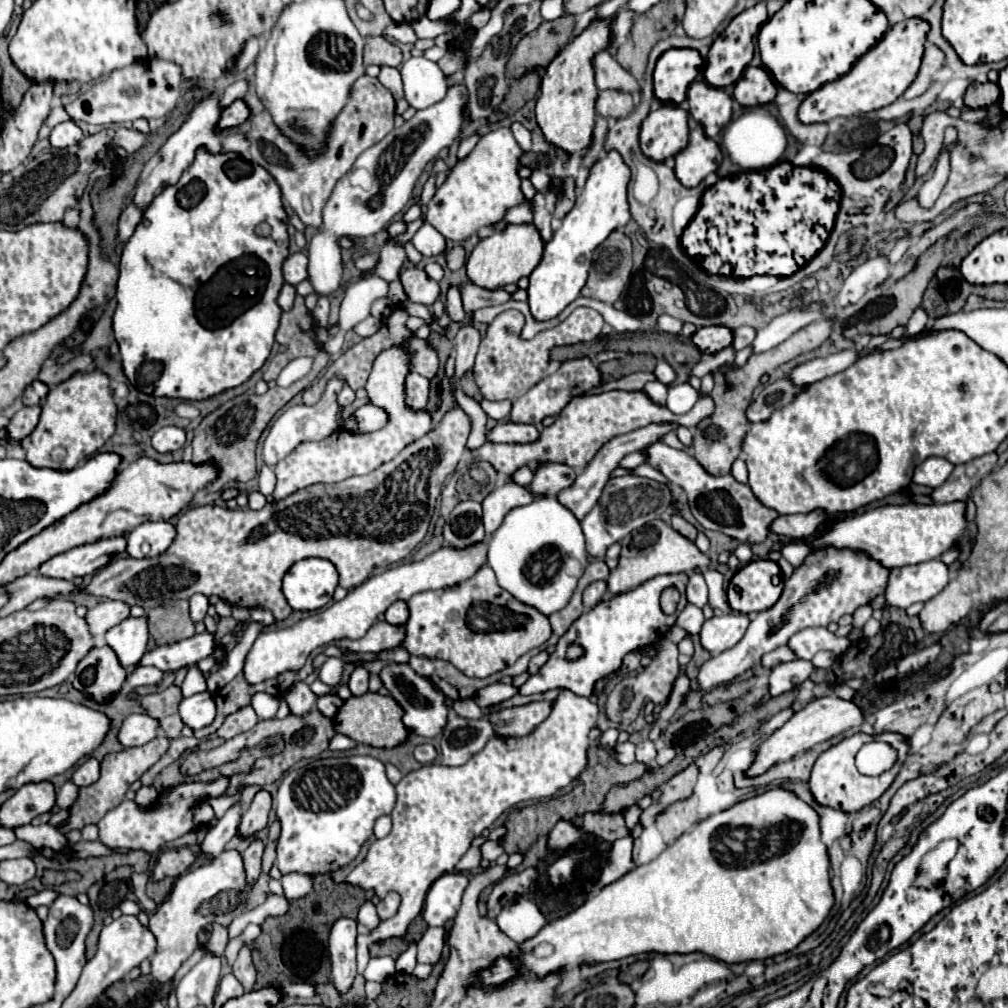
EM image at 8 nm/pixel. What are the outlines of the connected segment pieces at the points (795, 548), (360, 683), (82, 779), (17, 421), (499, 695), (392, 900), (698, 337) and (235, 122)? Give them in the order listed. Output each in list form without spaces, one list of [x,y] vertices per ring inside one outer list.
[[[795,541],[795,543],[785,545],[785,547],[781,549],[781,553],[783,553],[783,557],[785,557],[791,565],[797,567],[797,565],[809,555],[809,545],[803,543],[803,541]]]
[[[357,667],[351,673],[349,689],[351,689],[353,695],[365,695],[369,691],[369,671],[365,667]]]
[[[89,757],[83,761],[83,765],[79,765],[73,773],[73,783],[77,787],[85,787],[91,785],[99,779],[99,761],[95,757]]]
[[[39,405],[21,407],[21,409],[11,417],[11,421],[9,421],[9,425],[7,425],[7,441],[9,441],[11,445],[19,445],[19,441],[25,439],[25,437],[37,427],[39,411],[41,411]]]
[[[493,683],[493,685],[487,685],[483,689],[477,691],[477,695],[473,697],[473,701],[479,705],[479,707],[487,707],[487,705],[493,705],[493,703],[499,703],[499,701],[505,701],[509,697],[513,697],[517,693],[517,689],[513,685],[503,685],[503,683]]]
[[[389,893],[385,899],[381,899],[377,903],[377,913],[379,913],[379,919],[385,921],[385,919],[391,919],[397,909],[399,909],[399,903],[401,903],[401,897],[397,893]]]
[[[709,325],[693,333],[693,343],[701,353],[717,353],[733,343],[733,333],[725,325]]]
[[[241,99],[233,101],[229,107],[225,107],[223,115],[221,115],[221,121],[219,121],[219,129],[225,129],[225,127],[239,127],[241,123],[245,123],[249,119],[251,111],[249,111],[249,105]]]

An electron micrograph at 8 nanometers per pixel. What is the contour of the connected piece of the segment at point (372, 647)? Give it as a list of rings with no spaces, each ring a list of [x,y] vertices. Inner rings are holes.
[[[377,621],[375,625],[371,625],[365,637],[357,641],[341,639],[341,641],[335,641],[333,645],[339,649],[353,651],[353,653],[369,653],[369,651],[379,653],[379,651],[387,651],[387,649],[401,645],[403,635],[405,635],[403,625],[391,625],[387,621]]]

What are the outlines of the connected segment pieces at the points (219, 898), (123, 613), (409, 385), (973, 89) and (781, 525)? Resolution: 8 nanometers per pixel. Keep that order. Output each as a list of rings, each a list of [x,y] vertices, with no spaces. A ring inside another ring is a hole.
[[[235,849],[223,851],[203,865],[191,867],[187,873],[179,875],[167,899],[149,915],[149,927],[159,939],[159,951],[151,957],[151,979],[159,983],[171,981],[197,949],[197,933],[211,923],[229,927],[231,921],[247,909],[249,895],[251,887],[245,879],[243,857]]]
[[[101,601],[99,605],[87,609],[85,613],[89,633],[95,637],[97,645],[103,645],[99,643],[103,641],[103,635],[127,617],[129,617],[129,607],[127,603],[119,603],[119,601]]]
[[[409,373],[405,379],[405,403],[411,411],[423,411],[427,407],[429,381],[421,375]]]
[[[985,81],[985,83],[971,83],[965,93],[965,105],[971,109],[989,107],[1001,97],[1001,89],[997,83]]]
[[[815,509],[811,513],[799,513],[799,515],[781,515],[771,525],[771,531],[777,535],[787,535],[791,539],[809,539],[819,525],[825,521],[825,511]]]

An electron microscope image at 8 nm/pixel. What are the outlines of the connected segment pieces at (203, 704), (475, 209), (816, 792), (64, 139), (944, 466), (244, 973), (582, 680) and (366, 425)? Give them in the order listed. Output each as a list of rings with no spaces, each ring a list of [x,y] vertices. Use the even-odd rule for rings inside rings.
[[[205,691],[183,699],[183,703],[179,705],[179,713],[183,723],[191,729],[201,729],[209,725],[215,719],[215,703],[211,693]]]
[[[499,127],[483,135],[473,151],[459,159],[455,167],[449,171],[445,183],[437,189],[435,197],[427,205],[425,219],[449,241],[461,243],[469,237],[477,237],[477,231],[485,225],[493,225],[501,221],[507,209],[525,203],[525,195],[521,191],[519,177],[519,157],[523,149],[515,141],[509,127]]]
[[[887,731],[887,733],[881,733],[881,735],[865,735],[865,733],[855,733],[851,737],[845,737],[843,741],[839,741],[837,745],[833,745],[831,749],[827,749],[817,761],[815,761],[815,767],[811,771],[811,779],[809,779],[809,787],[811,787],[811,793],[813,797],[825,805],[825,807],[833,807],[833,809],[841,809],[845,813],[853,813],[853,811],[859,811],[863,809],[865,805],[873,803],[875,799],[879,799],[887,789],[889,785],[893,783],[893,779],[897,777],[899,769],[901,769],[901,763],[909,757],[909,741],[901,735],[901,733],[893,733],[893,731]],[[869,741],[887,741],[891,743],[897,751],[899,751],[899,759],[895,763],[893,769],[889,769],[887,773],[879,775],[879,777],[865,777],[857,771],[855,767],[855,755],[857,751],[861,749],[863,743],[869,743]]]
[[[65,121],[61,125],[57,125],[51,135],[49,135],[49,141],[53,147],[69,147],[69,145],[75,145],[79,143],[79,139],[83,137],[81,129],[73,123],[73,121]]]
[[[929,457],[915,469],[913,483],[927,485],[927,487],[935,489],[935,487],[945,483],[945,479],[951,475],[951,471],[953,471],[953,465],[947,459],[943,459],[943,457]]]
[[[243,947],[239,951],[237,961],[233,963],[233,975],[241,981],[241,985],[245,987],[245,991],[251,991],[255,985],[255,967],[251,961],[251,949]]]
[[[657,575],[655,579],[649,579],[647,583],[641,583],[637,589],[613,595],[609,599],[603,599],[599,605],[595,605],[591,611],[583,613],[567,632],[557,641],[555,651],[549,655],[549,661],[541,667],[539,673],[531,675],[521,687],[519,695],[533,695],[533,693],[545,693],[547,689],[569,689],[581,697],[591,697],[595,683],[611,673],[615,673],[621,667],[621,659],[635,651],[651,647],[659,641],[659,635],[665,637],[667,631],[673,627],[679,613],[665,615],[659,607],[659,595],[665,587],[675,585],[681,593],[681,609],[687,605],[685,599],[685,587],[687,587],[687,575]],[[569,643],[579,643],[585,649],[583,659],[567,661],[565,649]]]
[[[365,405],[361,409],[355,411],[355,415],[351,419],[345,421],[343,429],[349,429],[349,431],[377,431],[377,429],[383,429],[389,421],[389,415],[385,413],[385,409],[377,407],[377,405]]]

